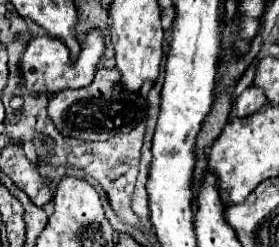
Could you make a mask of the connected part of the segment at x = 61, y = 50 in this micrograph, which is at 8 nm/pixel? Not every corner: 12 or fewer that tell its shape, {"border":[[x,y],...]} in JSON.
{"border":[[92,29],[76,63],[60,39],[34,37],[20,71],[32,95],[86,87],[104,53]]}

